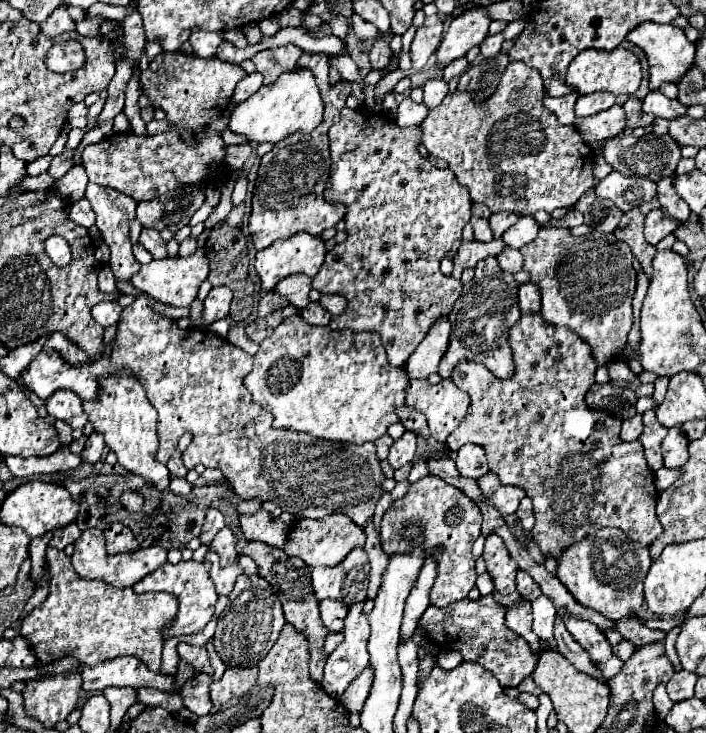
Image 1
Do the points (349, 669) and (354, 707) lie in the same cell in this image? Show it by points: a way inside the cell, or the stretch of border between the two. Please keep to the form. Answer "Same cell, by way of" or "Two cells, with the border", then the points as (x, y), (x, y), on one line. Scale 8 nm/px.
Two cells, with the border (340, 699), (351, 684), (351, 681), (358, 677), (359, 673), (370, 664)

